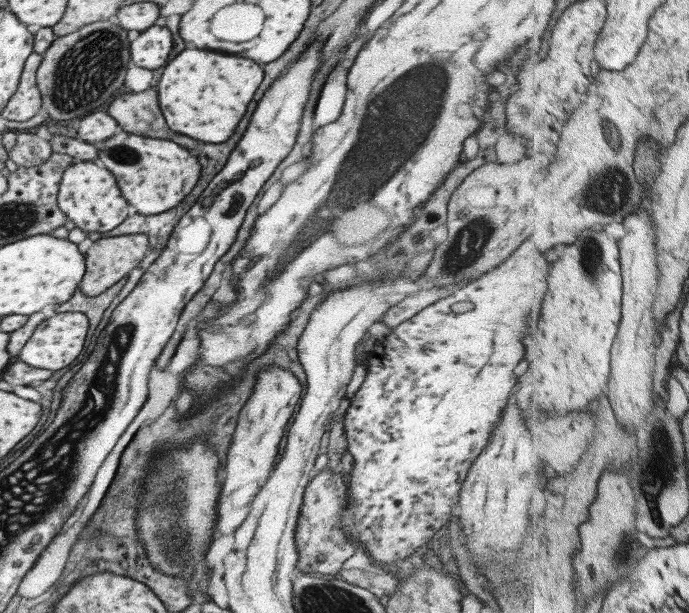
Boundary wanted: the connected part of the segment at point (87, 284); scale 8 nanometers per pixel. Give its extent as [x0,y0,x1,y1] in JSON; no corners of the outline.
[79,233,149,296]

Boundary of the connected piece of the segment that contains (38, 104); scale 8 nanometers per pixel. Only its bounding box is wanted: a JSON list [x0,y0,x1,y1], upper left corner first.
[1,52,42,121]

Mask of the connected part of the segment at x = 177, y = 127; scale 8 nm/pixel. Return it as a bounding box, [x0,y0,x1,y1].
[158,48,262,144]

